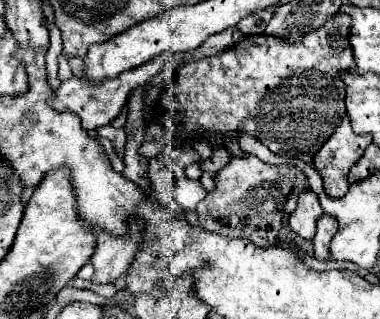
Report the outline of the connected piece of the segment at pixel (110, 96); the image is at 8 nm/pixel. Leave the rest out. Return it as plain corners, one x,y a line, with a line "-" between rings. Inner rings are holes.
160,54
160,58
152,58
152,62
146,62
144,66
136,66
136,70
126,70
124,74
118,74
116,78
110,78
108,82
100,82
100,86
84,86
84,82
80,82
80,78
70,78
70,80
62,82
60,88
56,90
56,98
52,100
52,108
70,110
70,112
78,114
80,120
82,120
84,130
106,126
120,114
120,110
128,102
130,92
148,84
160,72
160,68
166,64
166,60
170,56
172,54

